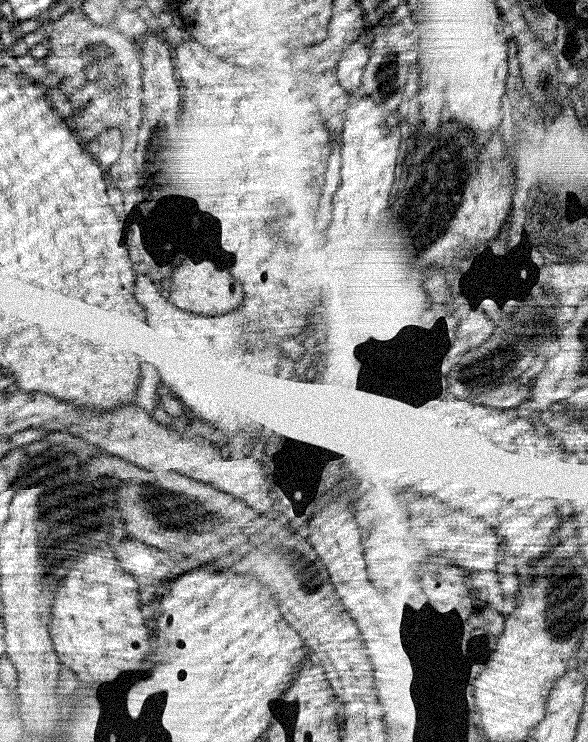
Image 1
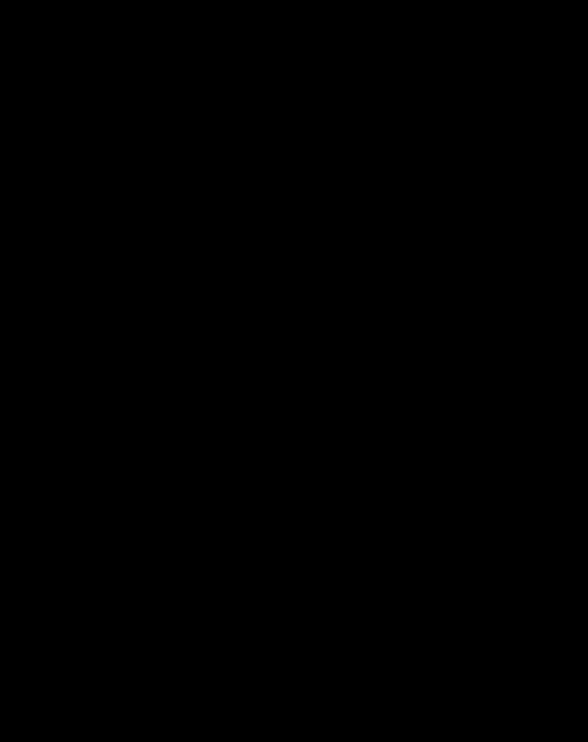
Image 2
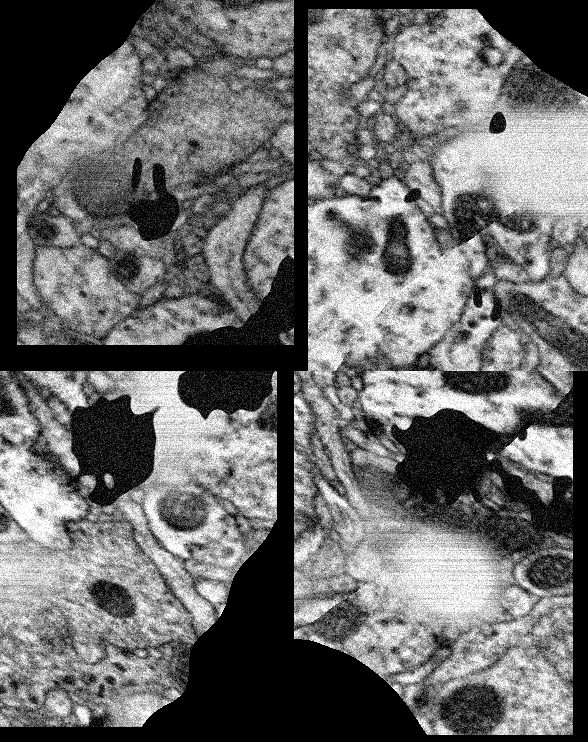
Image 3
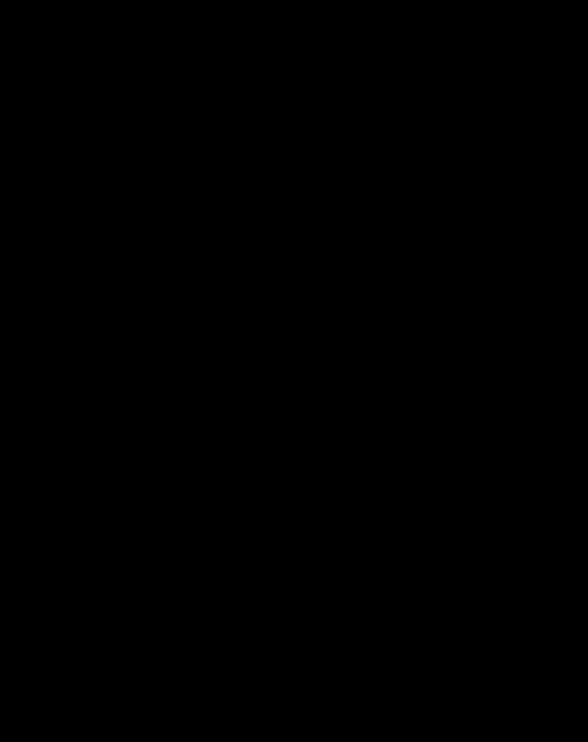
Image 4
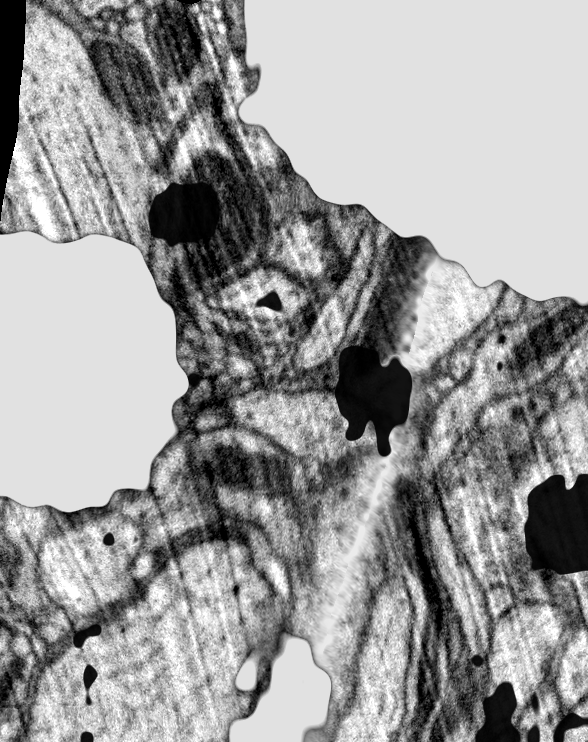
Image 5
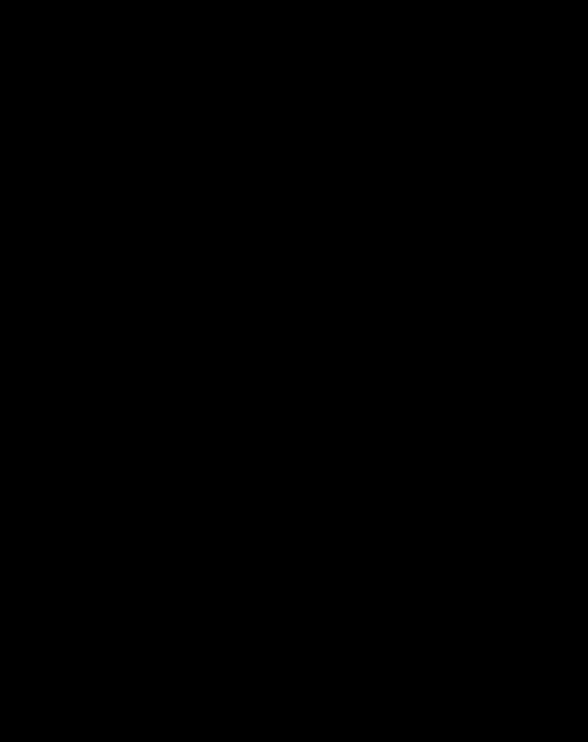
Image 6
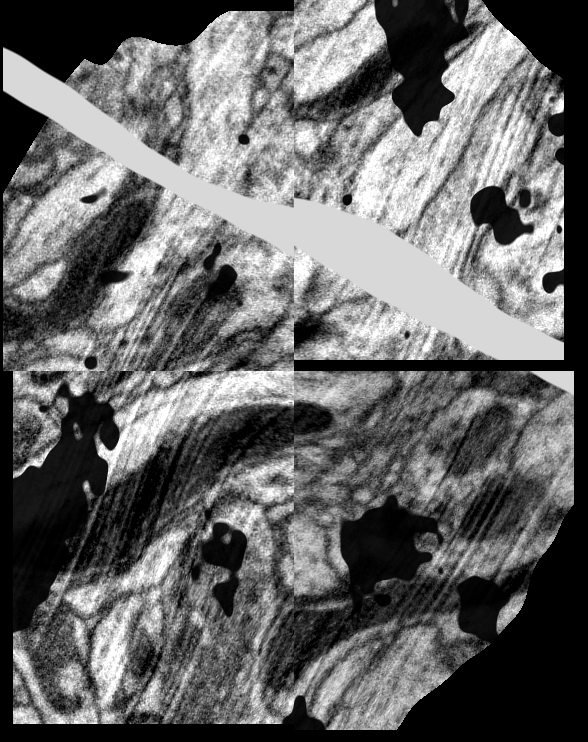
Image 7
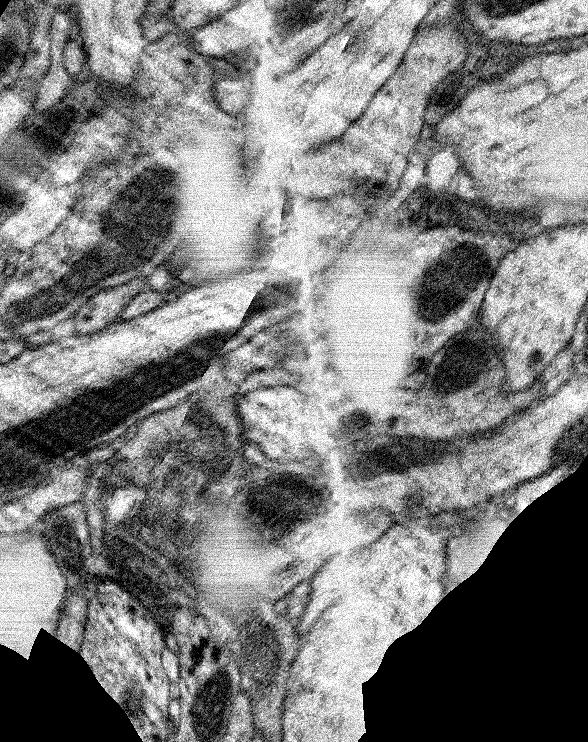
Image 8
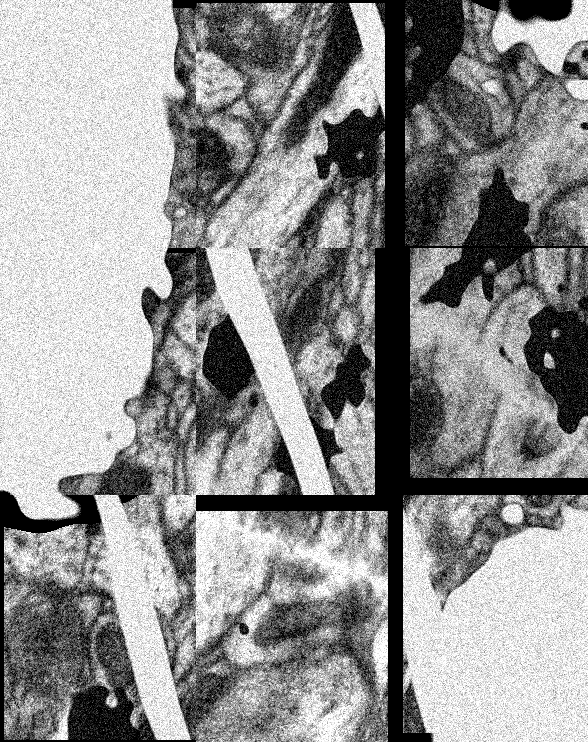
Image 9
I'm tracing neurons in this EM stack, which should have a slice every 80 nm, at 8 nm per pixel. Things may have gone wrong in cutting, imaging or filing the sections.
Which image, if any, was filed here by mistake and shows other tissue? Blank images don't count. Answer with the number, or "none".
3

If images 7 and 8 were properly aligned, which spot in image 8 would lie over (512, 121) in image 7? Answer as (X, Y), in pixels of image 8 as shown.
(459, 29)

